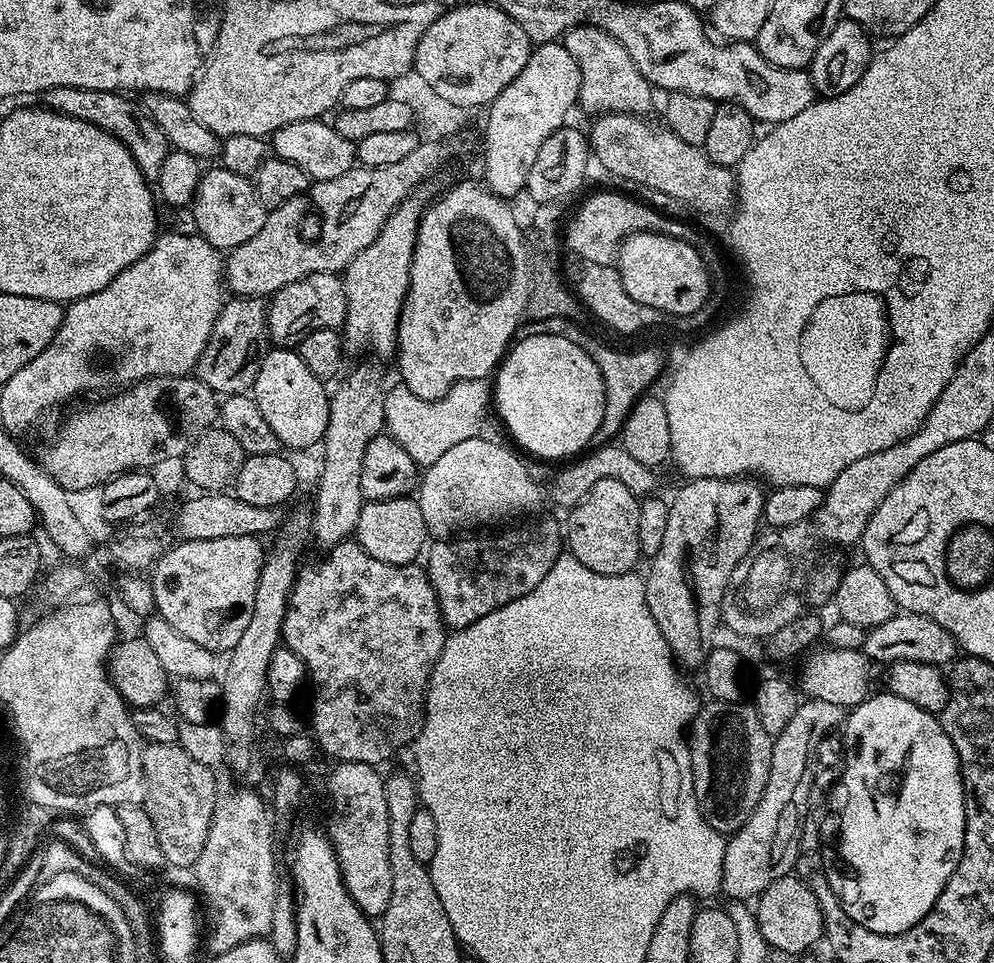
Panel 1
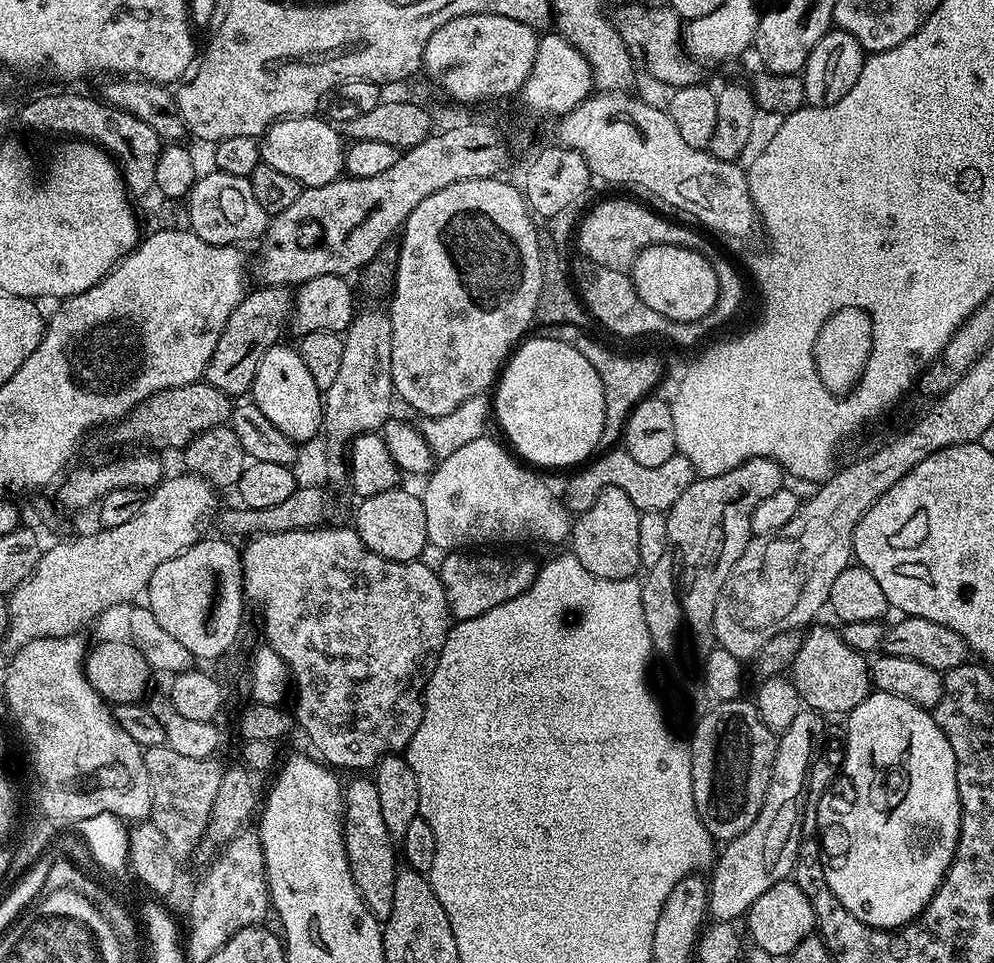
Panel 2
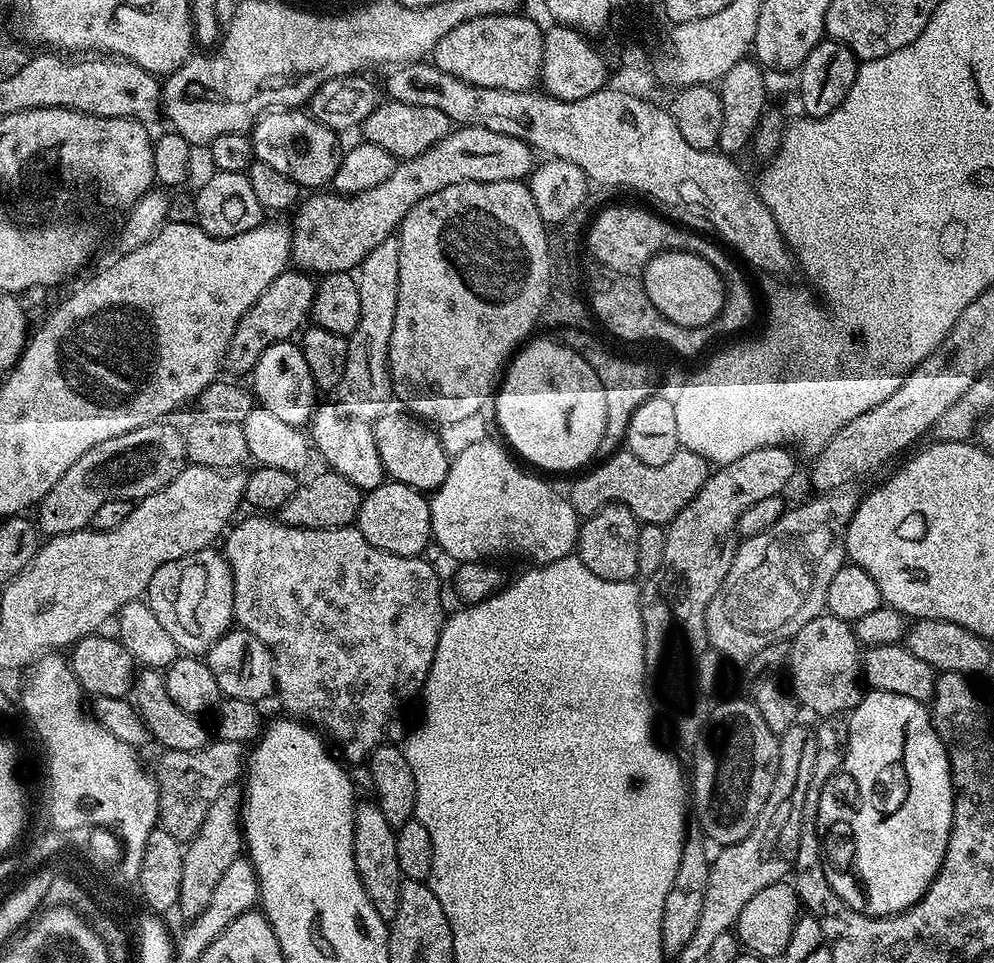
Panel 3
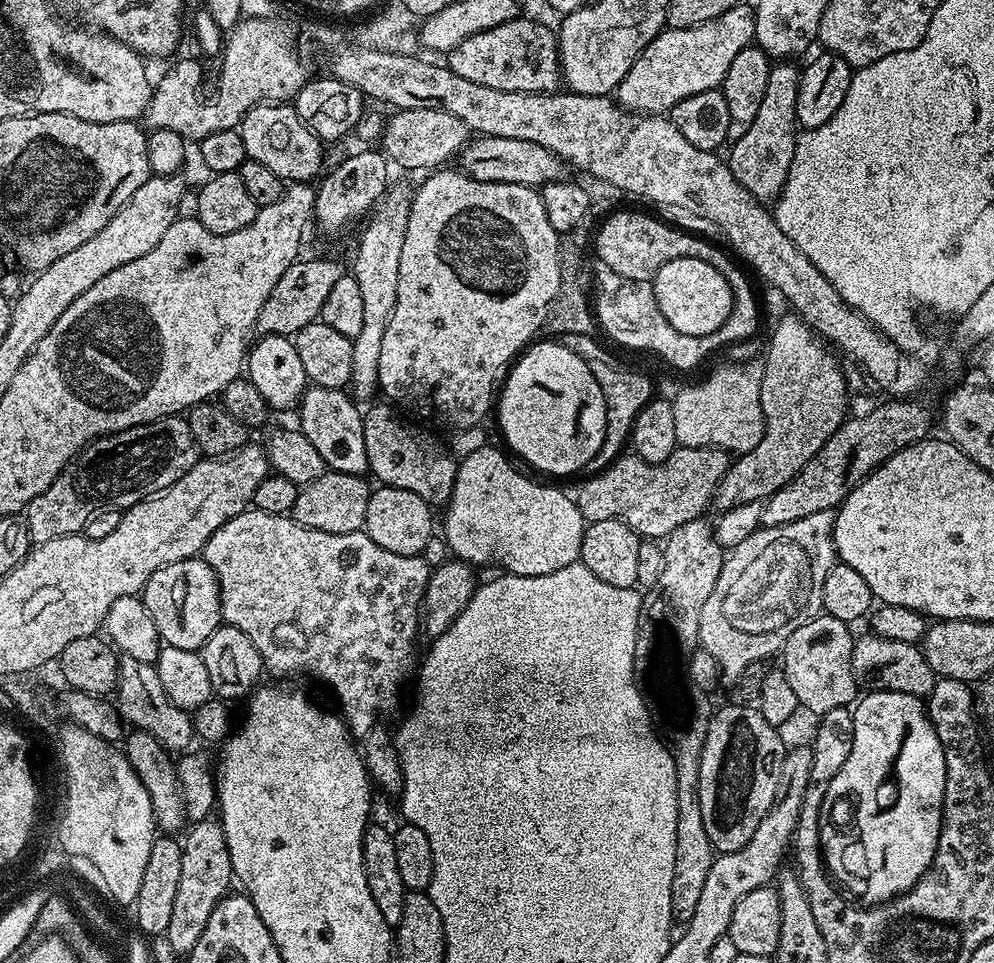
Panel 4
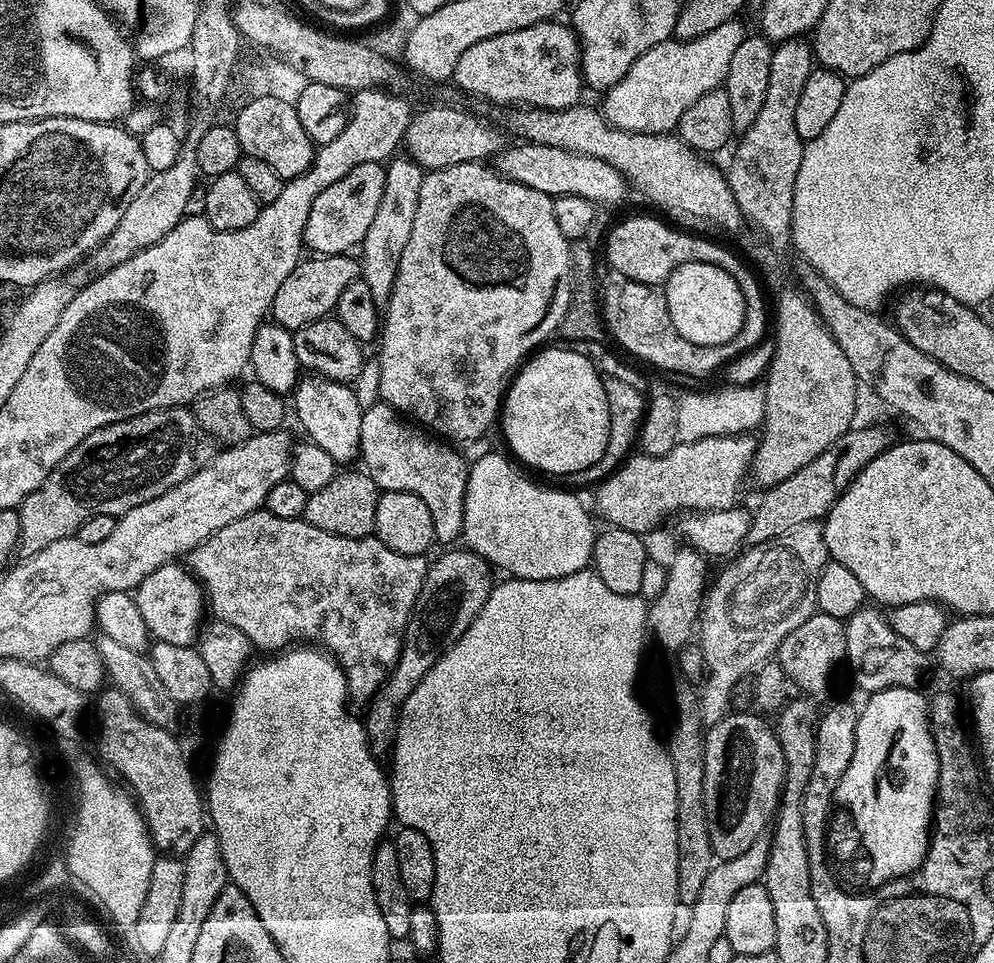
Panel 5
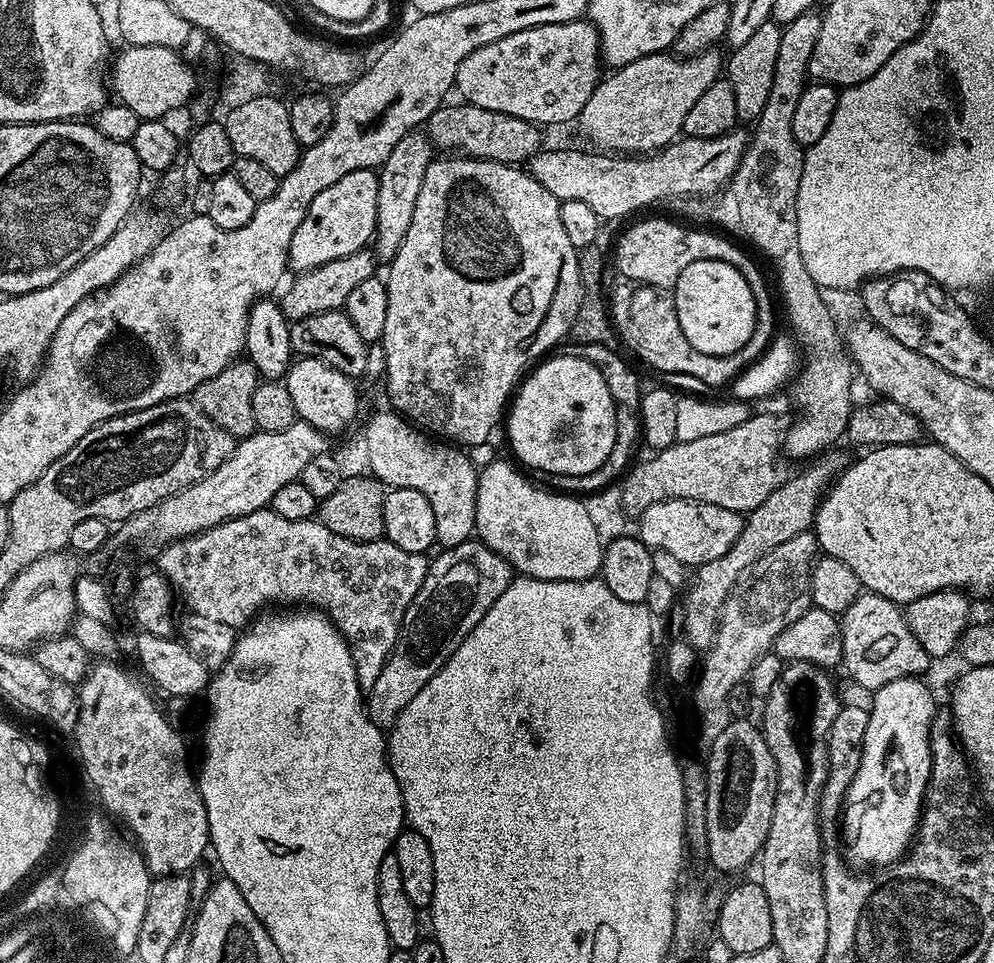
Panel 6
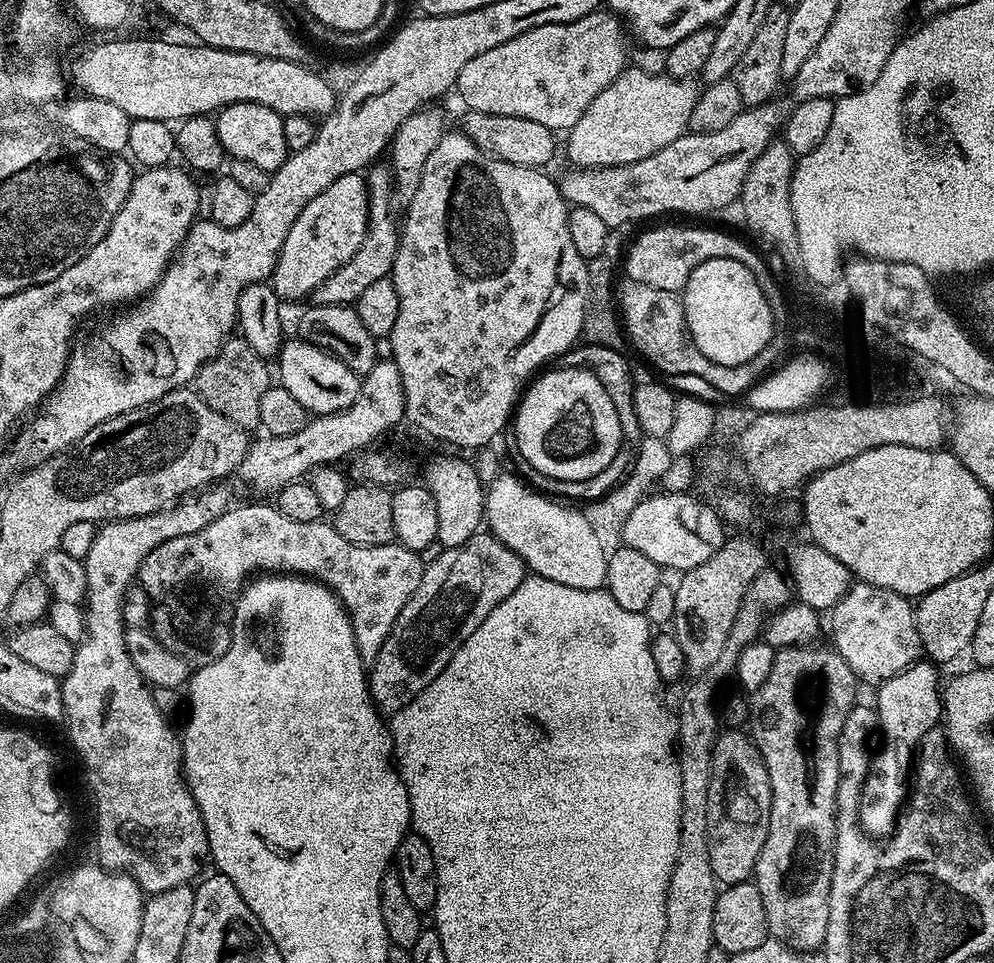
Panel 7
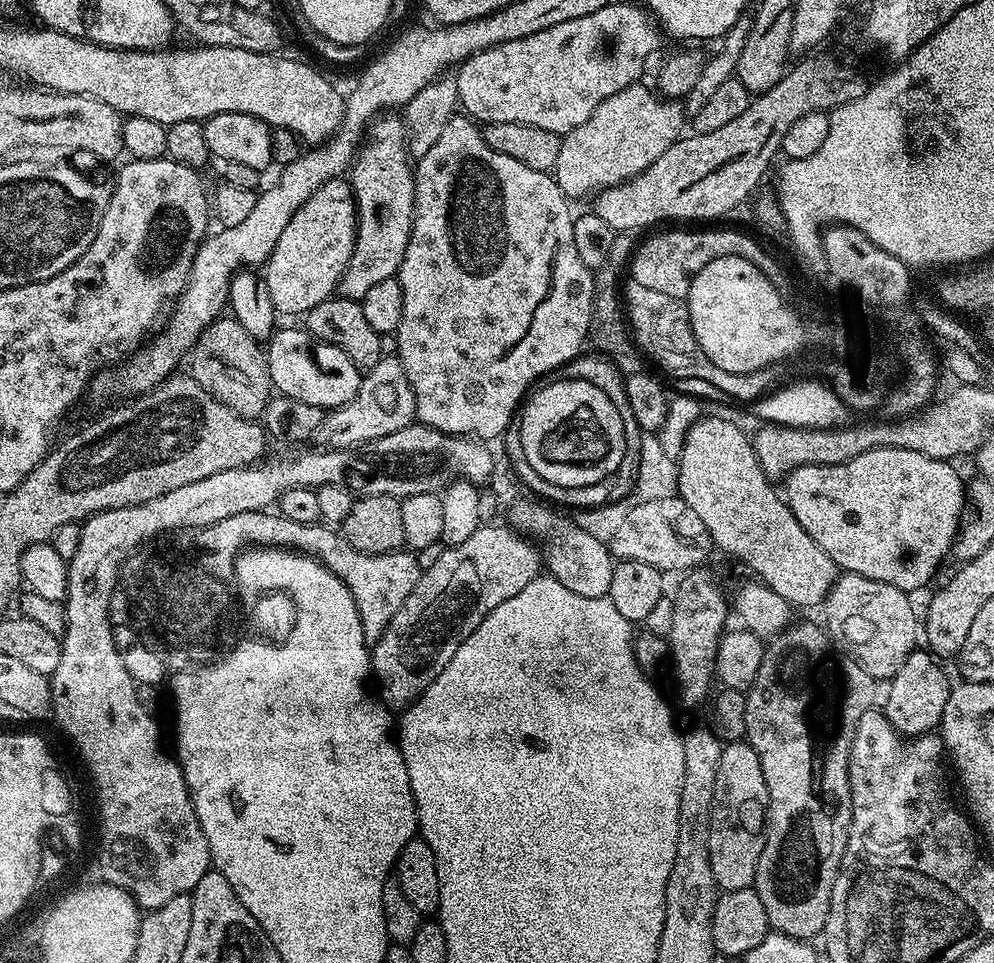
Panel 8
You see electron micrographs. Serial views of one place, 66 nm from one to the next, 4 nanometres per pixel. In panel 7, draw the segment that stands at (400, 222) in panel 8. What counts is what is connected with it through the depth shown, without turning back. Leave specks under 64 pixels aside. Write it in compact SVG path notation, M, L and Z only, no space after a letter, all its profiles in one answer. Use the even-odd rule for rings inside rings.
M372 166L367 169L366 179L368 181L368 229L364 235L362 246L358 246L358 250L342 265L334 274L330 274L330 278L326 278L326 282L322 282L320 288L313 290L310 300L312 304L350 304L355 305L358 298L362 298L362 293L367 290L373 282L385 279L392 271L392 263L396 257L396 251L400 245L400 228L398 227L398 216L392 213L394 209L394 189L392 187L392 174L387 167L376 168L380 166Z

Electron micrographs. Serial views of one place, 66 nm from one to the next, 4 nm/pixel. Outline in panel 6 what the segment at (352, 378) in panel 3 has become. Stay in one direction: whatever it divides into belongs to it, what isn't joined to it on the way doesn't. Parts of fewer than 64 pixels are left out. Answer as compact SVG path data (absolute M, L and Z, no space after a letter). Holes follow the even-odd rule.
M413 130L405 134L402 142L390 150L390 158L386 158L386 162L380 165L374 237L374 255L377 261L390 262L398 254L398 246L402 246L402 238L406 238L406 230L410 230L410 221L414 218L414 205L418 203L418 190L422 190L422 178L426 178L426 170L432 165L433 159L432 141L423 131Z

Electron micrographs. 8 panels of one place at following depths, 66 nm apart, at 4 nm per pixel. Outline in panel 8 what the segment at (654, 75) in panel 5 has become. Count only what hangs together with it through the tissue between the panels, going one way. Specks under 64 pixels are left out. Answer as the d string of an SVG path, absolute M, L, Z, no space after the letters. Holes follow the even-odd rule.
M637 82L626 90L618 90L602 101L582 126L563 133L554 175L565 196L591 197L602 188L612 188L634 178L658 162L669 146L681 139L686 128L683 107L676 102L665 102L642 85Z

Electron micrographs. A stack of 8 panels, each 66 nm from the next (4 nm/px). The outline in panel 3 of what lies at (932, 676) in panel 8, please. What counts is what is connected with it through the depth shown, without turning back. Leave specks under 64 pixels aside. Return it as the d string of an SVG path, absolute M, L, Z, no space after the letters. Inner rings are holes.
M868 690L861 695L859 702L847 717L848 735L846 737L846 751L842 756L843 771L848 771L851 783L864 796L864 808L860 808L860 816L856 816L856 860L860 860L860 872L864 872L861 880L854 878L830 878L830 886L842 898L844 904L848 904L855 912L861 912L863 916L895 916L897 912L905 912L910 906L914 906L932 885L932 880L938 874L938 870L944 861L946 846L952 829L952 802L954 789L952 787L952 767L948 761L948 751L938 738L938 734L932 725L931 711L921 701L914 698L902 698L902 694L890 694L889 692L877 692Z

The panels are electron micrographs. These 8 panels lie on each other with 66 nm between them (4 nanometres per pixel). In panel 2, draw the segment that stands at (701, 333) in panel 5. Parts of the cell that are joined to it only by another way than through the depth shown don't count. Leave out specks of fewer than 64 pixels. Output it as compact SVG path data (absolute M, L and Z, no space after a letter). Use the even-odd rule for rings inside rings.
M659 244L642 250L630 269L632 285L638 290L638 298L658 310L668 320L689 324L706 318L718 302L718 278L714 266L702 254L673 244Z

